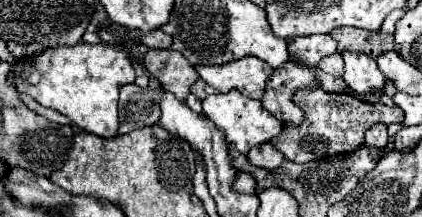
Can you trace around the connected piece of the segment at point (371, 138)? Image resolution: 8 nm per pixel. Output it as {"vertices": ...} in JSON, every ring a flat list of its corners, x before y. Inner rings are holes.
{"vertices":[[371,127,371,131,365,135,365,145,383,149,387,145,387,127]]}

